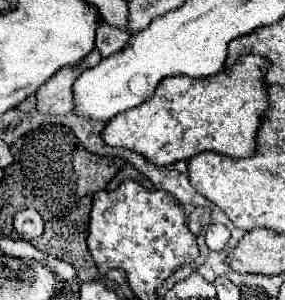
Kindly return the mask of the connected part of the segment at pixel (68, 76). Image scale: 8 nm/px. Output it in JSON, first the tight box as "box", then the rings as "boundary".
{"box":[37,50,101,114],"boundary":[[[91,50],[77,66],[63,66],[37,90],[37,110],[43,114],[67,114],[73,110],[73,82],[101,62],[101,52]]]}

